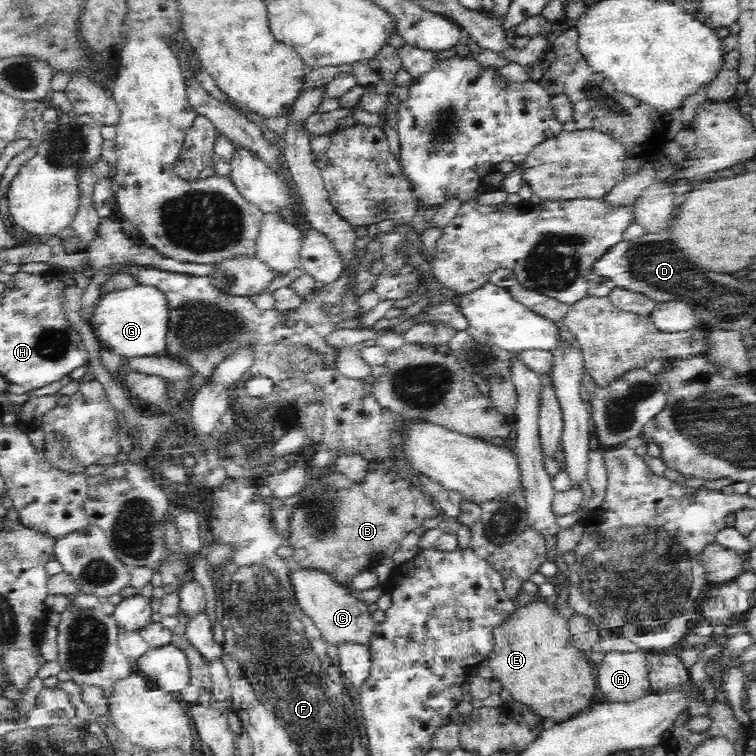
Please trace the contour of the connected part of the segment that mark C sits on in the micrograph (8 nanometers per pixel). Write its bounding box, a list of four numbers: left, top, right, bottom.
[291,570,377,649]

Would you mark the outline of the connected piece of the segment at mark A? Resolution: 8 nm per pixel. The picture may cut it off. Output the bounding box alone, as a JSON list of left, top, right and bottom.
[595,652,650,701]

